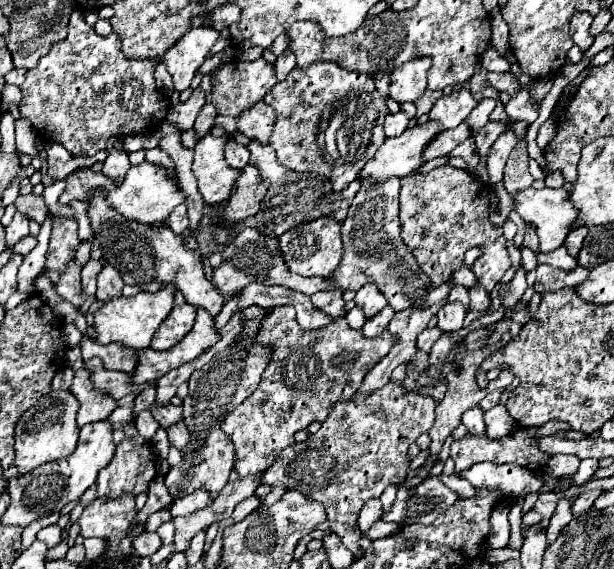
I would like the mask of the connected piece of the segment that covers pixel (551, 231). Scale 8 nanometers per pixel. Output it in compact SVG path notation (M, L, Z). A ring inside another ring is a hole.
M526 188L522 192L518 192L514 196L516 200L516 210L518 214L530 222L536 224L536 232L540 238L540 252L542 254L550 254L554 252L558 246L564 244L566 240L566 232L570 230L570 226L576 222L578 218L578 210L576 206L570 202L570 194L560 188L560 190L552 190L552 188L542 188L542 190L534 190L534 188Z

